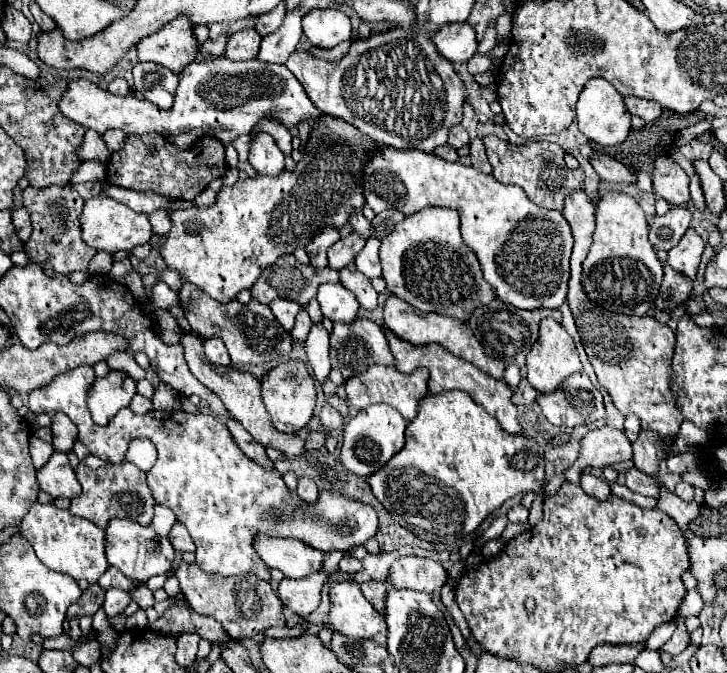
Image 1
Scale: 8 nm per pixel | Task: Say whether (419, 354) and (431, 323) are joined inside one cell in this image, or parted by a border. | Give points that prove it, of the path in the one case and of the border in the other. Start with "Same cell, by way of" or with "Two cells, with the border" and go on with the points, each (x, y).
Two cells, with the border (387, 328), (396, 333), (397, 337), (409, 341), (413, 345), (439, 344), (449, 353), (461, 357)

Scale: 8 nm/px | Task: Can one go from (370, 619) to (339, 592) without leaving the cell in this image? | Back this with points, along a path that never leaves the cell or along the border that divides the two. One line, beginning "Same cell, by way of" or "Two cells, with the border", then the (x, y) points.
Same cell, by way of (352, 611)

